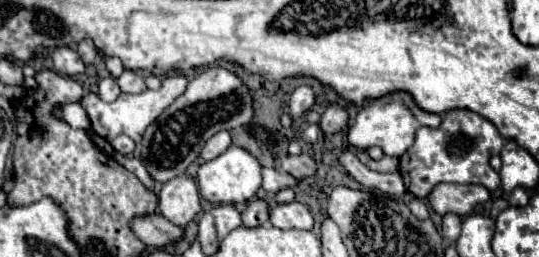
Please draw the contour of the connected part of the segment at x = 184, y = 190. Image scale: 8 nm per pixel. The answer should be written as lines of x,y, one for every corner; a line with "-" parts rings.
179,175
163,183
159,191
159,213
173,225
187,225
201,211
199,191
193,177

